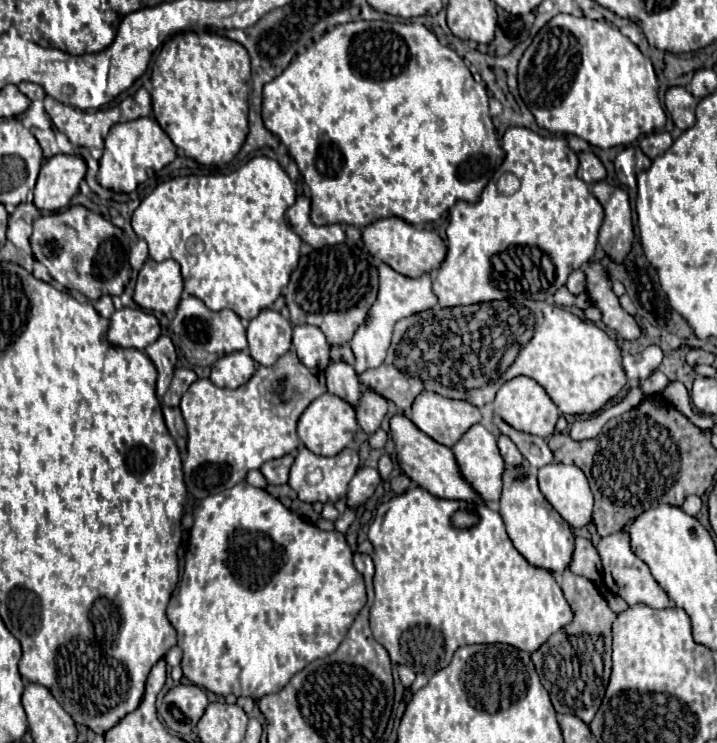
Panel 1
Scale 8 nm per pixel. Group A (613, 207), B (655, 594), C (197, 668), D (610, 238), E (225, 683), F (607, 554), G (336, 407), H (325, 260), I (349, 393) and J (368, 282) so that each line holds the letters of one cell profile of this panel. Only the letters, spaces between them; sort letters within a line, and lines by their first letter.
A D
B F
C E
G
H J
I

